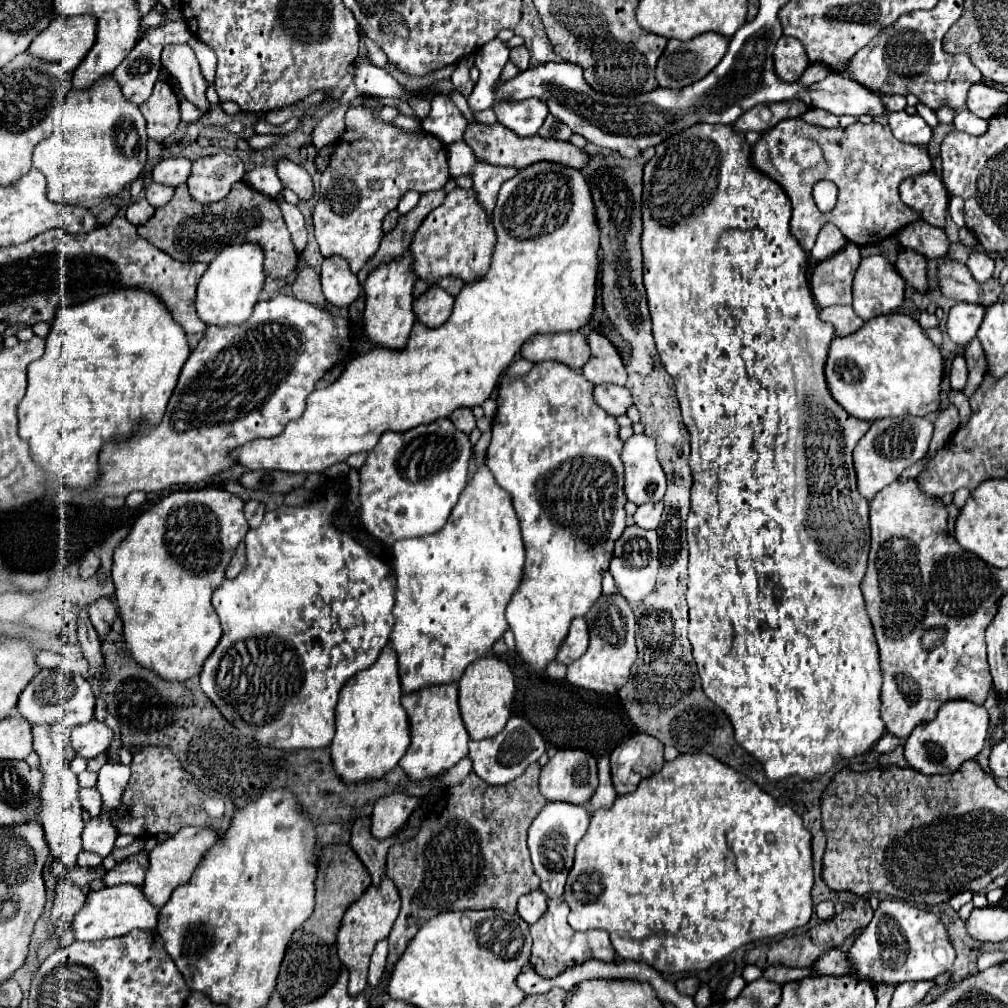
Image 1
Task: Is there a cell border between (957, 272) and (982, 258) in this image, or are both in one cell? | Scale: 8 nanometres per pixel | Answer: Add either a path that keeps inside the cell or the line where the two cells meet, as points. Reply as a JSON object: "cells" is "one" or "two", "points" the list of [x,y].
{"cells":"two","points":[[965,262],[971,276],[977,282],[987,283],[990,279],[994,279]]}

